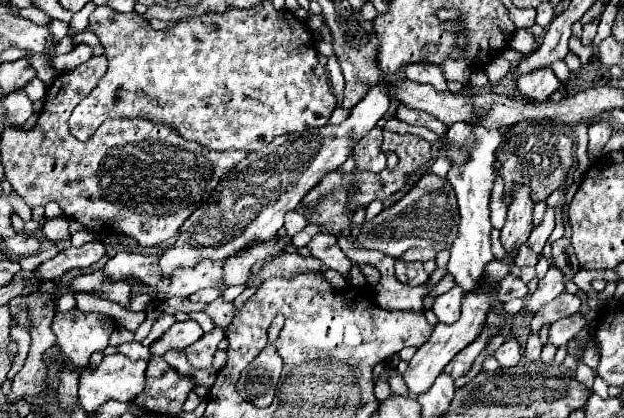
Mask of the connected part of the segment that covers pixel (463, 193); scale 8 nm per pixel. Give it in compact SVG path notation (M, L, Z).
M476 119L470 121L472 125L472 135L476 145L470 149L470 157L462 165L454 165L448 171L448 181L452 183L456 197L458 197L458 207L460 207L460 229L458 237L452 245L452 257L448 261L448 271L454 275L458 287L462 289L462 295L470 295L482 289L484 285L484 271L486 265L494 259L490 251L490 233L492 233L492 223L490 223L490 193L494 187L494 151L502 143L502 133L500 129L488 129L482 127Z

